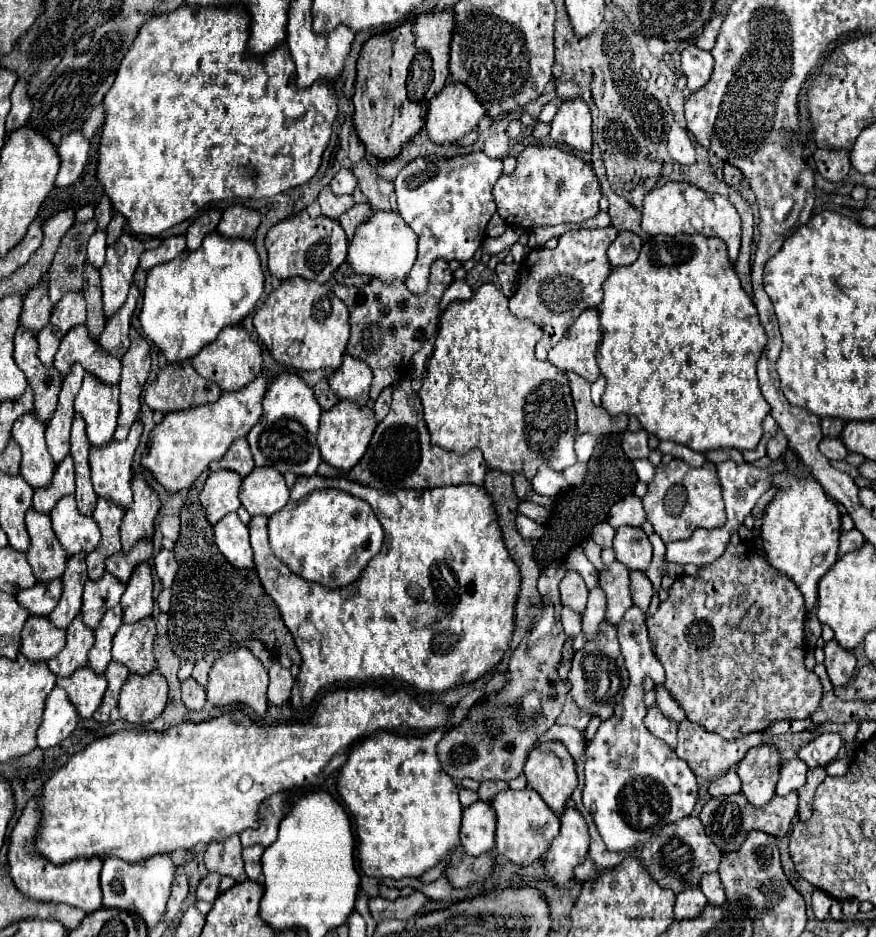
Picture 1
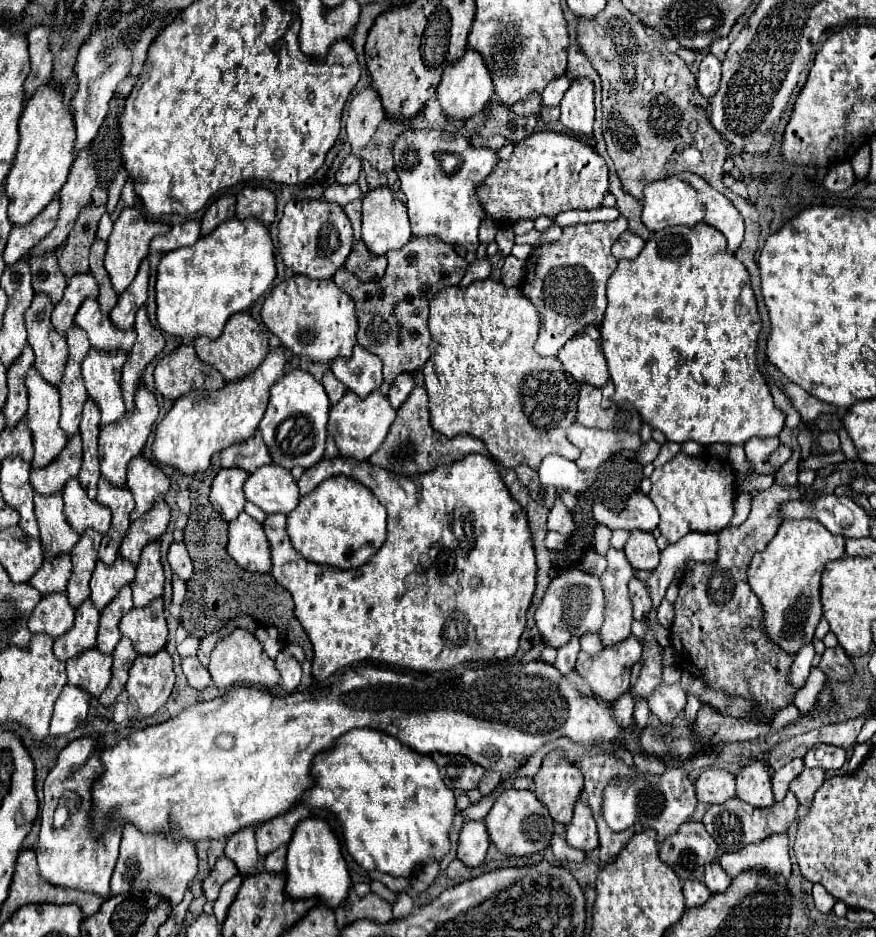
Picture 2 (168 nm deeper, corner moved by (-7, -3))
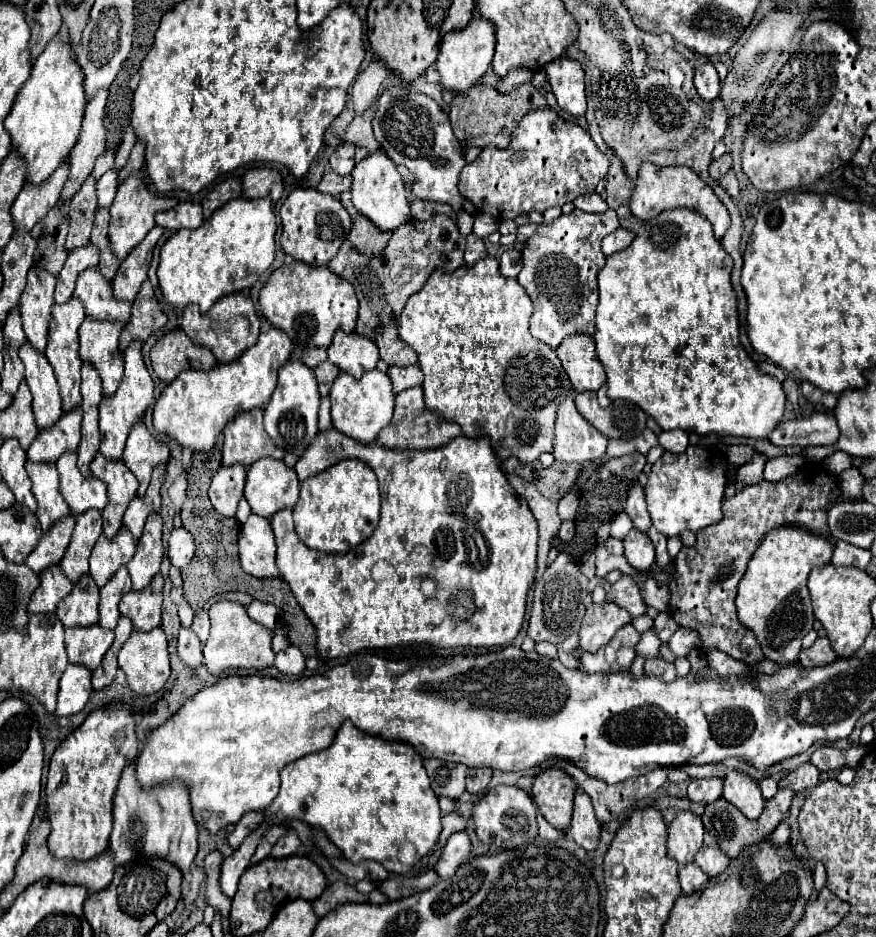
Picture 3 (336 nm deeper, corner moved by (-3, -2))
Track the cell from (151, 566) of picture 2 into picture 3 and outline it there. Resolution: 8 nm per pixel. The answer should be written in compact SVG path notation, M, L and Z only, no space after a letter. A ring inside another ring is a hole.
M151 513L147 517L143 535L137 541L137 553L127 563L127 569L133 579L133 587L143 589L155 573L159 573L159 565L163 559L163 543L161 543L163 521L159 513Z

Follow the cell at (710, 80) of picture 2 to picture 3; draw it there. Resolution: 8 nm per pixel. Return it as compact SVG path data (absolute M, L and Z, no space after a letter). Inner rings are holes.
M711 61L697 67L697 71L695 71L695 87L697 87L697 93L699 93L699 97L703 101L713 101L713 99L719 97L721 81L719 81L719 75L717 75Z

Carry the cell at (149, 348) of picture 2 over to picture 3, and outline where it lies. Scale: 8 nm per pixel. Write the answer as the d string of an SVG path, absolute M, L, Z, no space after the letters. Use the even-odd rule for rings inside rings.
M147 279L141 285L141 291L137 293L135 301L133 301L133 309L131 309L131 319L127 321L127 325L121 331L121 339L119 339L119 349L123 351L131 339L141 339L147 341L147 337L155 331L159 331L163 325L167 323L167 315L163 313L157 297L155 297L155 289L151 285L151 281Z

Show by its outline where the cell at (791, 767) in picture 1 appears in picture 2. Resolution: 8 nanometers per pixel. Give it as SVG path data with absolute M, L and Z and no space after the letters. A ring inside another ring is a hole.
M795 758L791 760L789 764L785 764L783 768L775 770L773 772L773 794L775 794L775 800L781 802L789 790L789 784L803 772L805 764L801 758Z

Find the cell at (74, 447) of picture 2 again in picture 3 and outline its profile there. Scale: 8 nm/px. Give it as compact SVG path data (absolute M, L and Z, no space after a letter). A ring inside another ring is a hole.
M81 405L71 411L63 411L59 421L51 427L39 429L35 441L27 449L31 461L55 463L65 451L75 451L81 437Z

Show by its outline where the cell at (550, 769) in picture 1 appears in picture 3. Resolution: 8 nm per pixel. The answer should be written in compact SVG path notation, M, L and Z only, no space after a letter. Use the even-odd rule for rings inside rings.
M545 769L535 777L533 801L537 803L543 817L559 831L565 831L573 815L575 781L563 769Z

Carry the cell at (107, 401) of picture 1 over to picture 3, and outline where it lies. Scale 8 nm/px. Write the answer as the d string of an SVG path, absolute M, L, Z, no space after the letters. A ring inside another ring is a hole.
M89 319L79 327L81 359L89 361L101 375L103 393L113 393L123 377L123 357L119 351L119 333L123 323L107 319Z

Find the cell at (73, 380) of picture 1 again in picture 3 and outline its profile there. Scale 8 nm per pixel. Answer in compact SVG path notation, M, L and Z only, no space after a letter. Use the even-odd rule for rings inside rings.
M71 297L69 301L61 303L61 305L53 305L51 307L51 319L49 319L49 335L47 335L47 351L45 357L49 359L49 363L55 369L55 377L59 383L59 391L63 397L63 409L69 411L73 407L79 405L81 401L81 393L79 393L79 385L81 385L81 357L79 357L79 339L77 339L77 329L85 319L85 307L77 297Z

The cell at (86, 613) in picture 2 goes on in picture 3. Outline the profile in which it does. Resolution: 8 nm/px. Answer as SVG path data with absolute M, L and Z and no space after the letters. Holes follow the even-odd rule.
M89 573L73 585L71 595L59 601L55 615L63 621L65 627L83 627L87 623L97 623L97 605L99 605L99 587L95 585Z

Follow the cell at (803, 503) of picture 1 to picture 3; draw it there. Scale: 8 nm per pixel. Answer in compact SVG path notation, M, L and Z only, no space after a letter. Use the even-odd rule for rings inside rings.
M781 527L783 533L769 533L763 543L757 547L755 555L749 561L749 567L739 583L739 595L737 595L737 615L743 627L751 629L757 637L763 655L775 663L791 663L797 661L797 655L801 651L801 639L813 629L813 609L809 603L809 591L807 591L807 575L813 567L827 565L833 555L833 543L821 535L813 535L799 527Z

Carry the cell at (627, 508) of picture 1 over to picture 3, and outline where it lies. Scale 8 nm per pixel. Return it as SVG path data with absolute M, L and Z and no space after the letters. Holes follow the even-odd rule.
M637 483L629 489L627 503L625 503L625 513L631 517L633 527L637 527L637 529L643 531L643 533L649 531L649 527L651 527L651 517L649 517L649 511L647 511L643 487L637 485Z

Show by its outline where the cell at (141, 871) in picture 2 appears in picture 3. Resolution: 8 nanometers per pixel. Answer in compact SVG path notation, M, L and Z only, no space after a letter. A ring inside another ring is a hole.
M137 759L123 769L113 799L113 831L109 845L115 853L115 867L139 859L139 851L143 851L143 857L171 859L187 873L197 855L197 821L191 813L189 789L179 779L145 789L135 777L135 763Z

